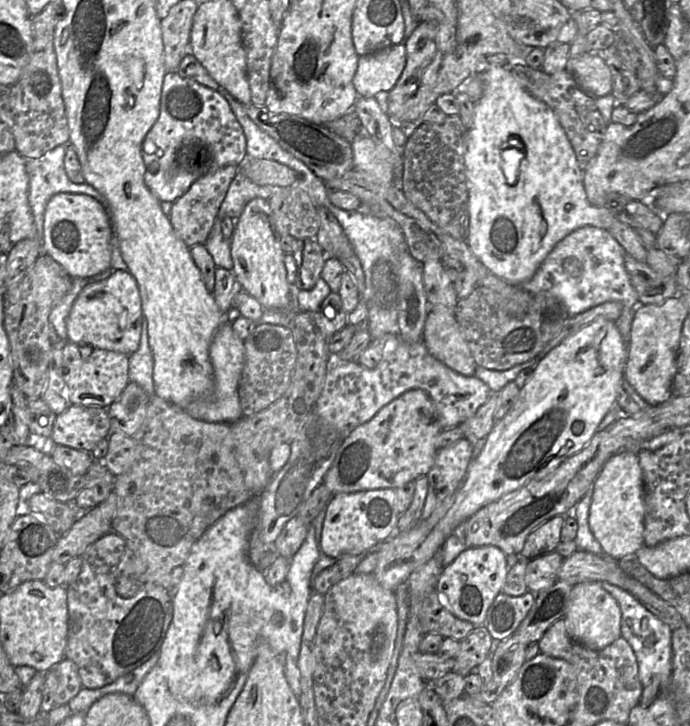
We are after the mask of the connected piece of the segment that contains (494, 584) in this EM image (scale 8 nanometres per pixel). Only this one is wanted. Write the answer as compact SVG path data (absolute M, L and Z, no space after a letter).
M493 545L468 547L443 568L436 591L456 617L475 626L481 626L485 623L489 607L501 592L508 570L506 554L498 547Z

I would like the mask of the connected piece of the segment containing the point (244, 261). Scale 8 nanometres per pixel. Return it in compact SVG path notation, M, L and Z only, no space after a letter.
M254 198L246 204L235 222L230 248L232 271L243 290L253 296L264 309L288 309L291 305L291 285L287 280L284 263L286 253L281 247L280 234L268 200Z

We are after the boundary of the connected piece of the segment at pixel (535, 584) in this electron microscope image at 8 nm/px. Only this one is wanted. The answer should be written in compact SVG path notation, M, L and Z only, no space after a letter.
M556 551L528 560L525 573L528 591L539 593L555 584L563 560Z

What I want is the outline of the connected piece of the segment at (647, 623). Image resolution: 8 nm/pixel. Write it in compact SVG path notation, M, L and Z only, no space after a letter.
M606 581L600 583L615 598L620 606L621 636L626 639L635 653L639 667L639 679L643 687L649 685L653 678L660 678L661 694L668 693L670 691L669 685L672 674L671 628L647 610L628 591Z

